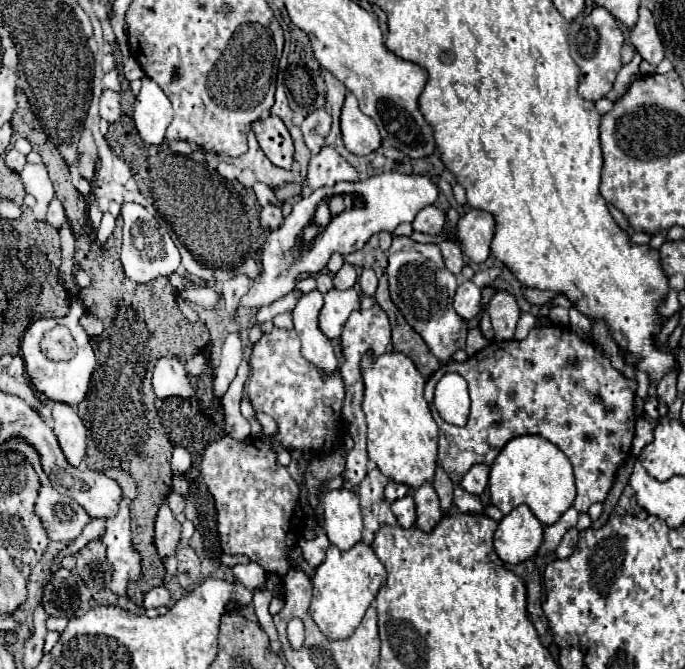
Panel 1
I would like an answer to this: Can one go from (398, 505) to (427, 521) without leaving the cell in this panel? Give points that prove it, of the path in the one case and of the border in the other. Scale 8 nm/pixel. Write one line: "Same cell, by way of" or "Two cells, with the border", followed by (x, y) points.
Two cells, with the border (412, 490), (417, 513), (415, 527)

